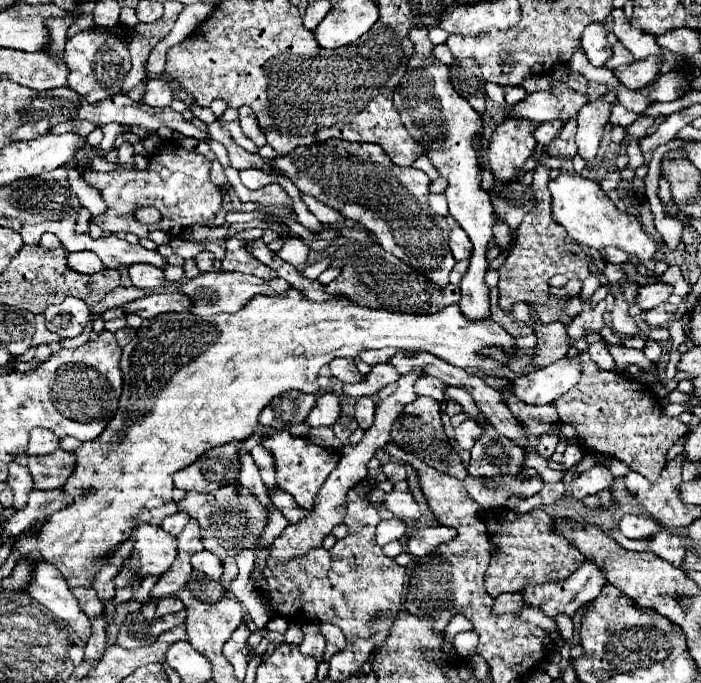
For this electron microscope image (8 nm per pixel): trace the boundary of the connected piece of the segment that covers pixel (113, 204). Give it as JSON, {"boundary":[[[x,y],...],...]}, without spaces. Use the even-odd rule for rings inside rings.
{"boundary":[[[167,141],[149,159],[147,171],[139,169],[133,171],[117,169],[111,173],[85,171],[83,179],[91,187],[95,187],[107,203],[107,213],[101,217],[93,217],[93,223],[97,223],[103,231],[109,233],[123,231],[123,233],[135,233],[137,237],[149,237],[149,233],[155,229],[167,231],[169,235],[177,237],[195,223],[207,223],[215,219],[223,203],[223,191],[211,183],[209,167],[211,161],[205,155],[187,151],[173,141]],[[137,207],[155,207],[161,213],[161,221],[157,225],[141,227],[141,223],[133,215]]]}

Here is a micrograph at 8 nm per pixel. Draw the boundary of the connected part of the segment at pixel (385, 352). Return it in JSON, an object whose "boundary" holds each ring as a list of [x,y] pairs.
{"boundary":[[[385,348],[380,350],[368,350],[360,353],[361,360],[373,366],[377,363],[386,362],[394,356],[399,350],[395,348]]]}

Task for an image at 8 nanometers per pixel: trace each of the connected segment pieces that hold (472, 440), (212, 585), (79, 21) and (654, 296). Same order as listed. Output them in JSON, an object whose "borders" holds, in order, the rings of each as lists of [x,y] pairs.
{"borders":[[[[465,419],[463,423],[459,423],[455,427],[457,449],[471,449],[477,443],[477,439],[481,437],[481,433],[483,433],[483,427],[473,419]]],[[[193,571],[193,575],[187,581],[185,589],[189,589],[195,599],[205,601],[205,603],[215,603],[215,601],[225,597],[225,589],[217,581],[213,581],[207,575],[203,575],[201,571]]],[[[81,15],[81,17],[77,17],[75,19],[75,23],[69,27],[69,31],[67,31],[67,37],[71,37],[71,35],[75,35],[75,31],[83,31],[83,29],[93,29],[95,25],[91,23],[91,15]]],[[[653,283],[653,285],[645,285],[645,287],[639,287],[639,297],[637,297],[637,305],[643,309],[643,311],[649,311],[661,303],[667,301],[667,297],[673,293],[673,287],[669,283]]]]}

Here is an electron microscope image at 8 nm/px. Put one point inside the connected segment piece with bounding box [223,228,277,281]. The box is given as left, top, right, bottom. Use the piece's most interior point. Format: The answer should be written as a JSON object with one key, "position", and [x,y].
{"position":[237,259]}

